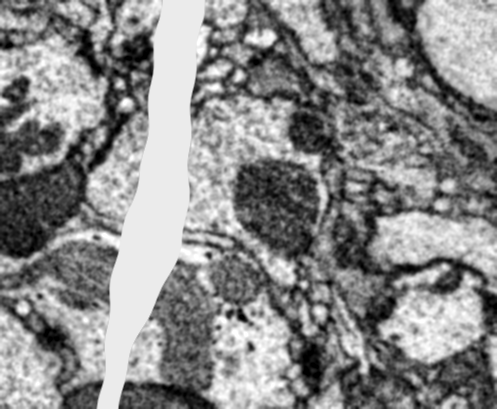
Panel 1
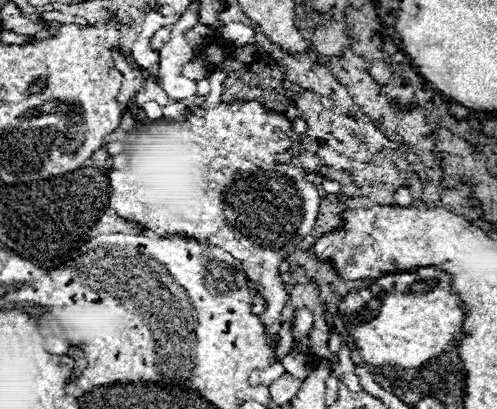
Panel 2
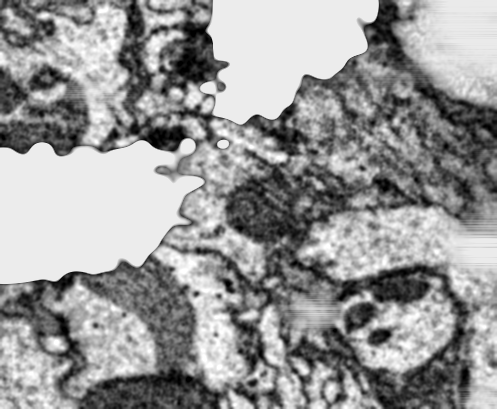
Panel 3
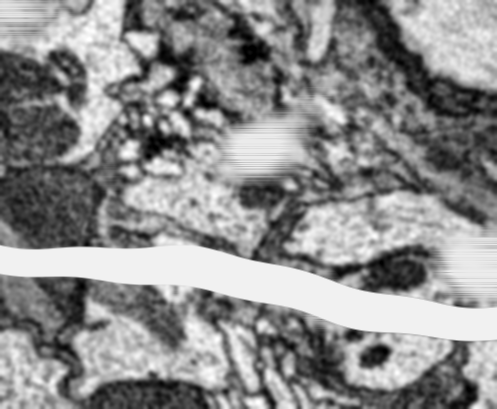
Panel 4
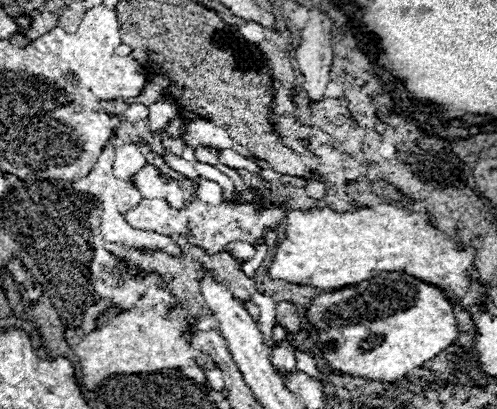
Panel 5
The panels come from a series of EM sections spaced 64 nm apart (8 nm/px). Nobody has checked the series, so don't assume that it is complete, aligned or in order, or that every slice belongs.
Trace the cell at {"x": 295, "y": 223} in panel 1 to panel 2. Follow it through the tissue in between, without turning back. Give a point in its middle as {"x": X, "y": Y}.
{"x": 215, "y": 179}

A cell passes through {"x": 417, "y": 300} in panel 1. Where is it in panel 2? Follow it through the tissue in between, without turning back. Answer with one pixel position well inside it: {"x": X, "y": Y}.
{"x": 409, "y": 317}

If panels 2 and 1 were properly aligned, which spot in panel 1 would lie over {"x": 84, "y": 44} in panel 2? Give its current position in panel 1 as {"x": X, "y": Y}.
{"x": 68, "y": 42}

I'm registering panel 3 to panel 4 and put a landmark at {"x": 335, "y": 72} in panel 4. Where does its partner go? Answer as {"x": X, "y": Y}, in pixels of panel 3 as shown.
{"x": 334, "y": 84}

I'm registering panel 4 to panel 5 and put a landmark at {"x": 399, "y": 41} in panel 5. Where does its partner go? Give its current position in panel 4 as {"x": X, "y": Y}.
{"x": 401, "y": 23}

